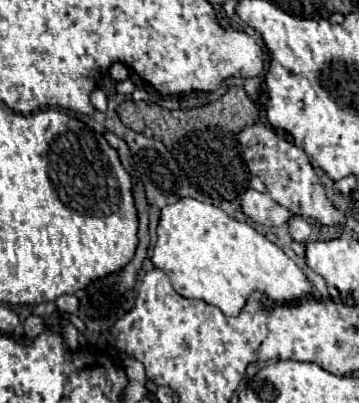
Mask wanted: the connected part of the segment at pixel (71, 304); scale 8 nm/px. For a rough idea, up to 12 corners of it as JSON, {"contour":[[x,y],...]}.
{"contour":[[62,295],[55,303],[61,313],[79,308],[75,295]]}

